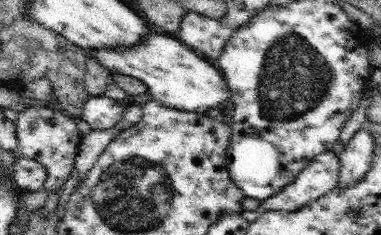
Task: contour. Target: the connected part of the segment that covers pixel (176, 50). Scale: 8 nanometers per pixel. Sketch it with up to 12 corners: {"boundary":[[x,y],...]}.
{"boundary":[[149,33],[92,51],[112,74],[146,84],[166,108],[232,109],[213,61]]}

